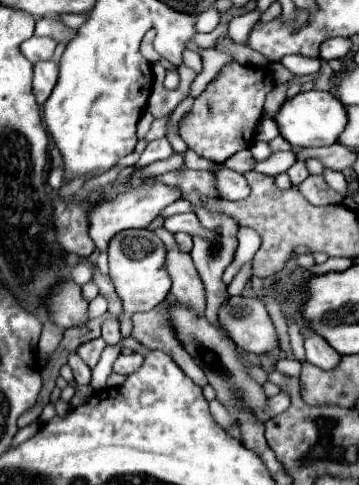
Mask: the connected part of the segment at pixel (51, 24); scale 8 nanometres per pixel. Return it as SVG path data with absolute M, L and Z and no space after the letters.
M43 17L35 25L35 35L47 35L47 37L53 37L57 43L61 43L61 41L69 41L75 35L75 31L59 23L57 17Z

